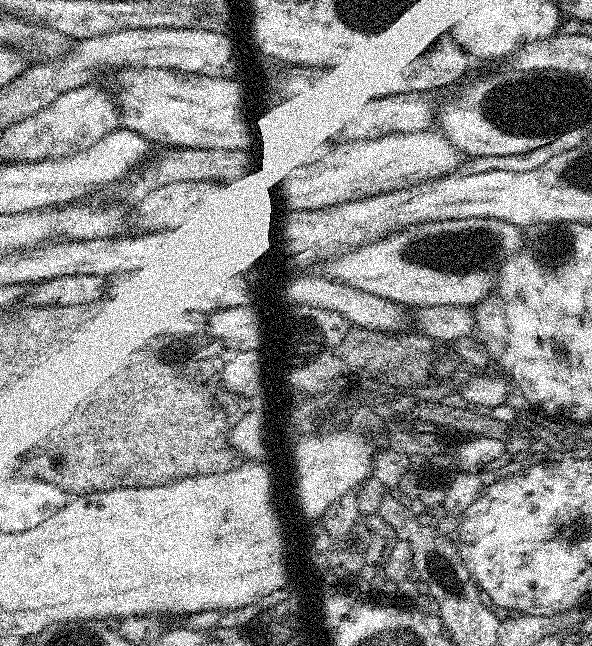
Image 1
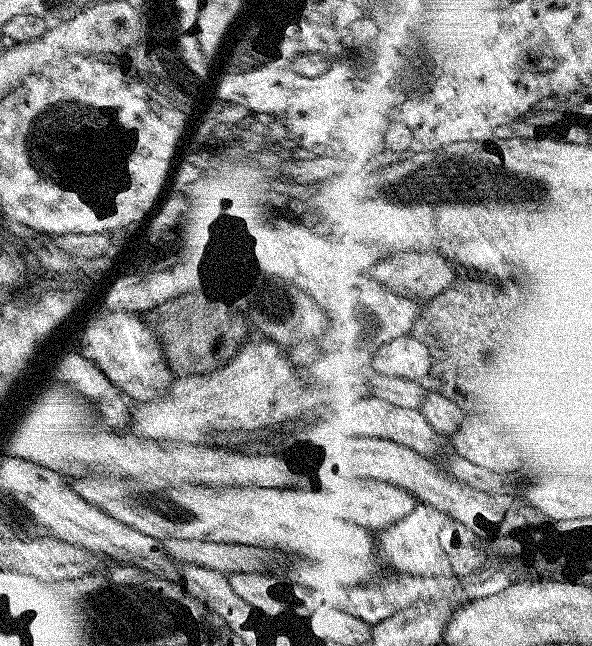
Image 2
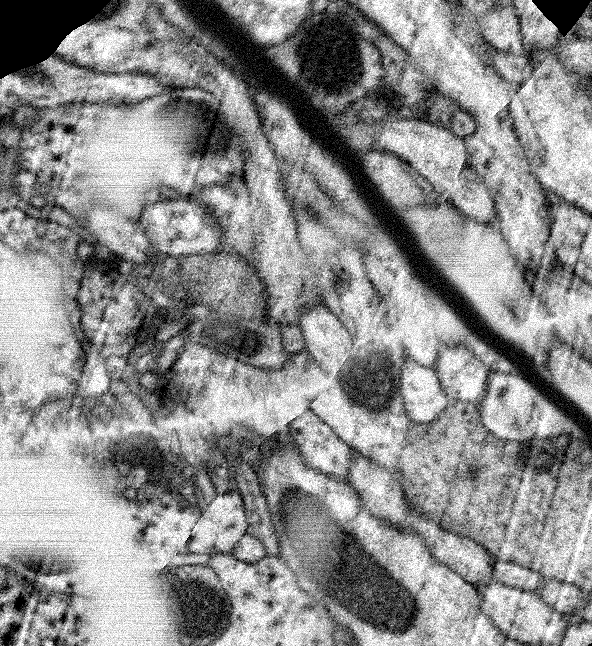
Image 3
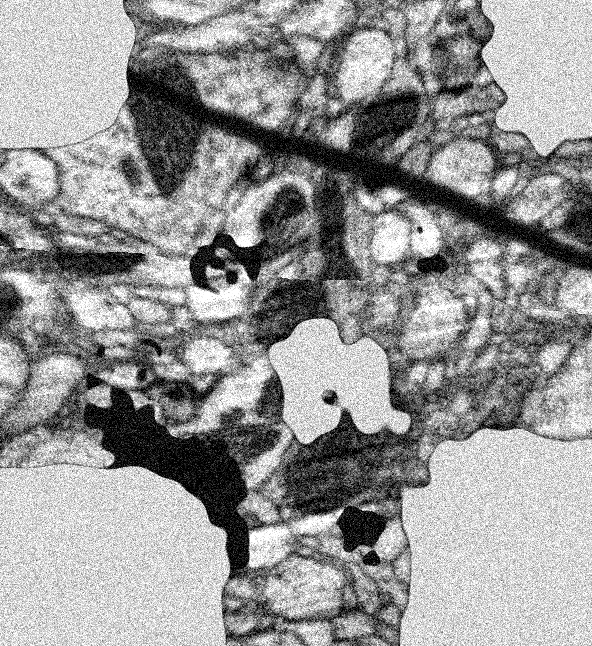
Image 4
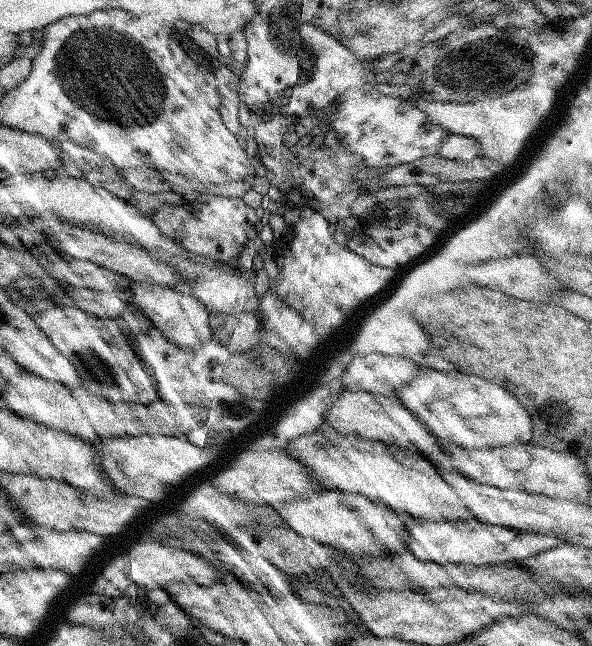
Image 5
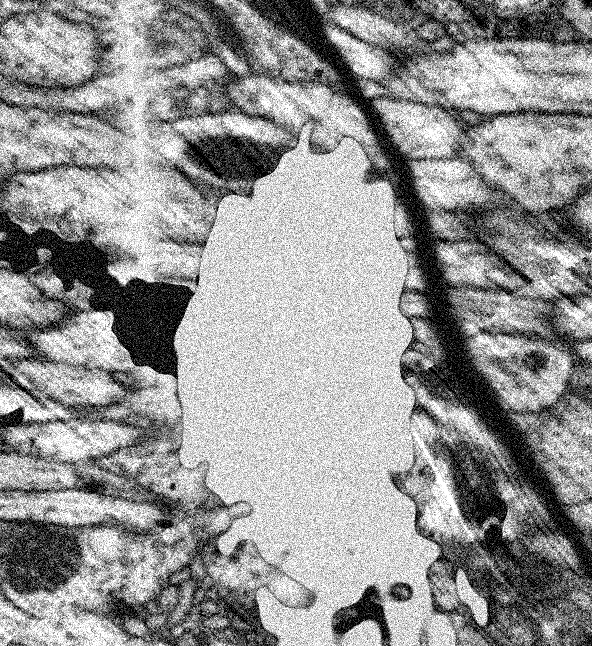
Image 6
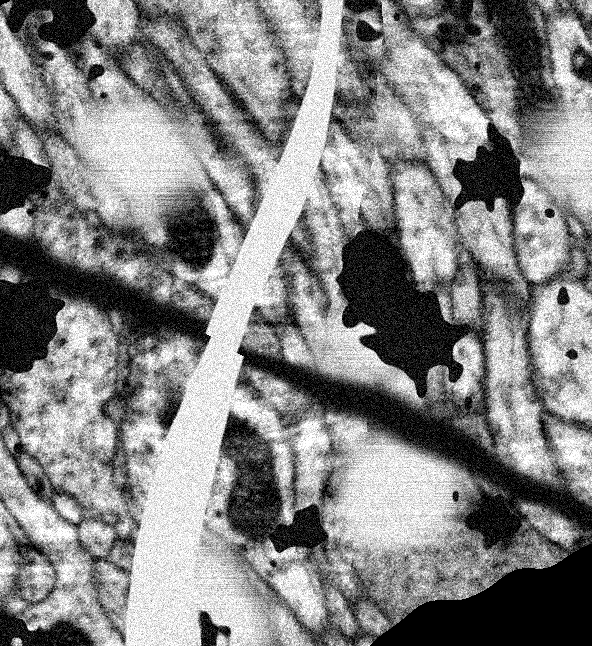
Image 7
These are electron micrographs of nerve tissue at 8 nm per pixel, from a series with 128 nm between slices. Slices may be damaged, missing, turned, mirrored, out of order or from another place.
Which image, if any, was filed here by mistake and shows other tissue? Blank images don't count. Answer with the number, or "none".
4

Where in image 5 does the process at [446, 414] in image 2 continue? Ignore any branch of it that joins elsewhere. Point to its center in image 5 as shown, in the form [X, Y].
[380, 373]

